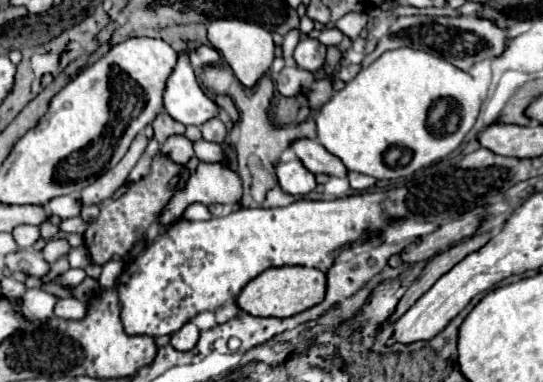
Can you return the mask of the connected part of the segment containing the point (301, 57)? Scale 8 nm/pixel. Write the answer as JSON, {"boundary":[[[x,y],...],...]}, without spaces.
{"boundary":[[[304,37],[296,45],[294,61],[298,63],[298,67],[314,73],[316,69],[320,69],[324,65],[324,59],[326,59],[326,47],[318,39]]]}

